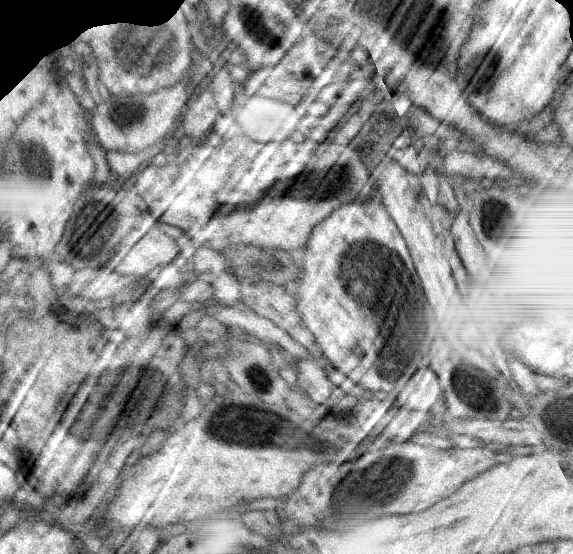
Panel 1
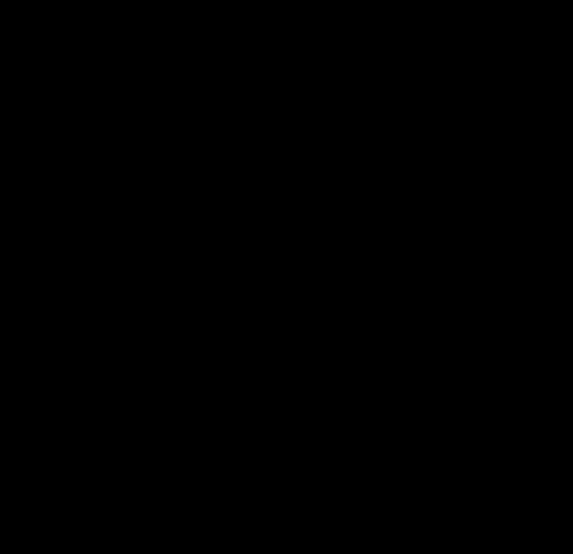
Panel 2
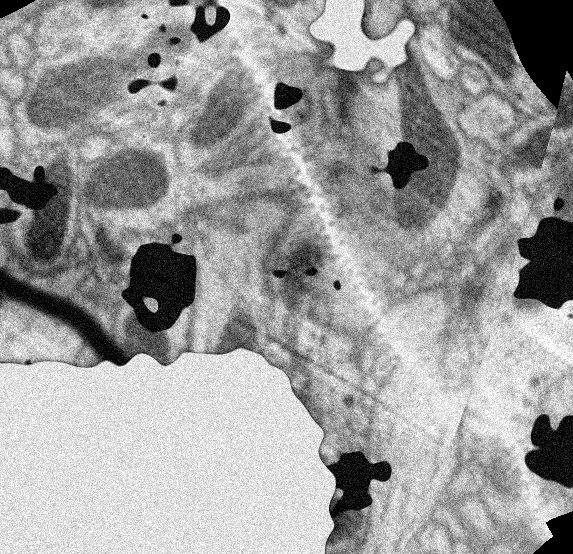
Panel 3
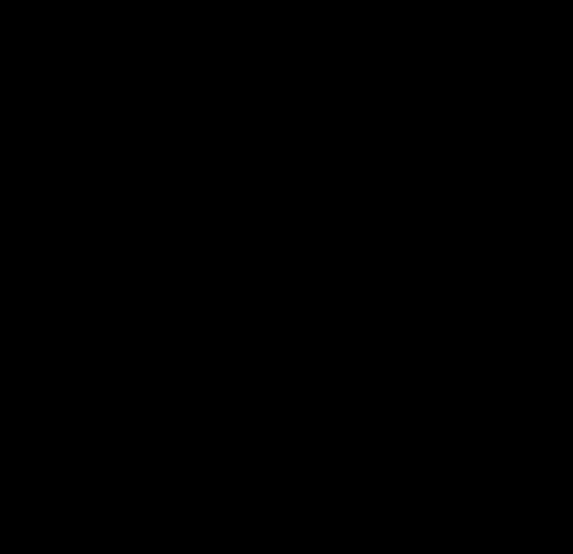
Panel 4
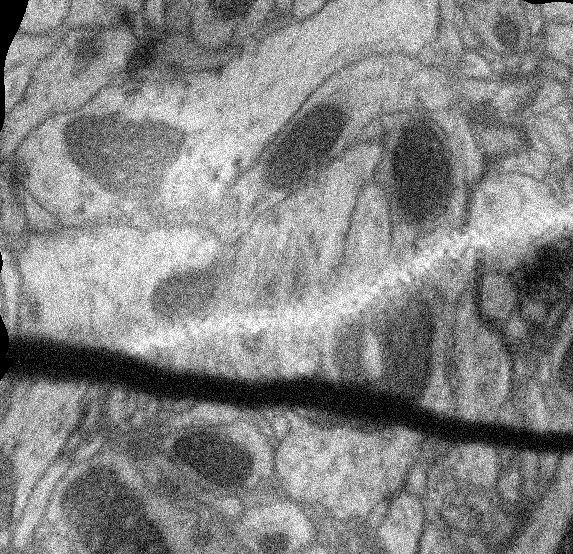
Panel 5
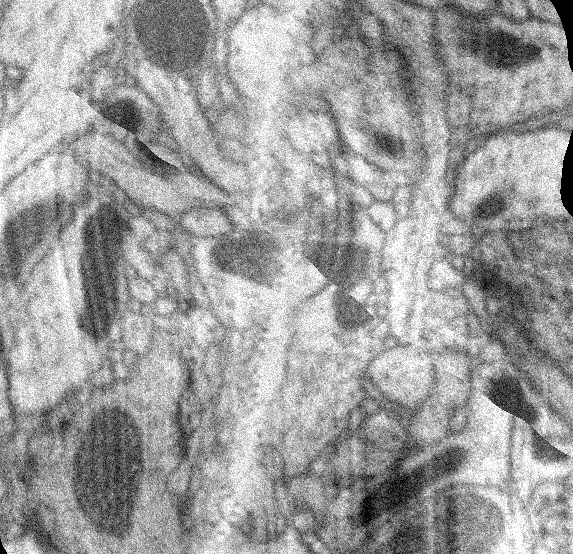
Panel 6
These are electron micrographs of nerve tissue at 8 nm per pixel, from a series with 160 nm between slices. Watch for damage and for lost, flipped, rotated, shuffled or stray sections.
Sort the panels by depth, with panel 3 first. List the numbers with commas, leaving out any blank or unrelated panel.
3, 6, 1, 5

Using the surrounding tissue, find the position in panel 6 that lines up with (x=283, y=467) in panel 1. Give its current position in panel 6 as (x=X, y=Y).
(x=64, y=292)

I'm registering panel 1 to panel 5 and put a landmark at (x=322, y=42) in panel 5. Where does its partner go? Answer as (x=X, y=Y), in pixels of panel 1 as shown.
(x=448, y=525)

